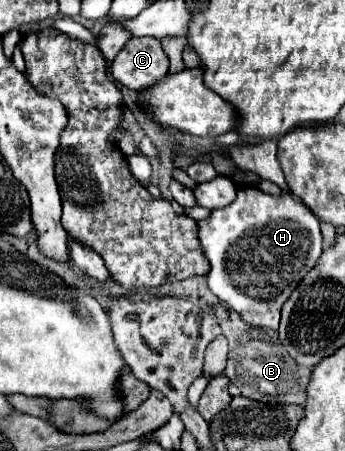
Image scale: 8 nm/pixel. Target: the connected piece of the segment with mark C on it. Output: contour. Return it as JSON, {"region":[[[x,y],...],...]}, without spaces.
{"region":[[[130,38],[110,66],[112,78],[130,90],[142,90],[168,74],[168,56],[158,38]]]}

